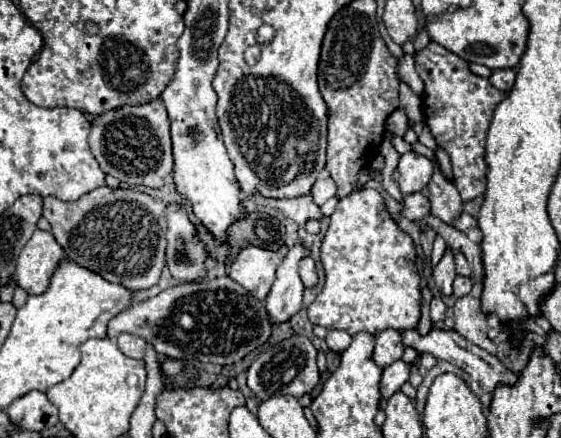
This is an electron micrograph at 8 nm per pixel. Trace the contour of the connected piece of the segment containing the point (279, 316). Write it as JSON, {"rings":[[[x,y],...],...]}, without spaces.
{"rings":[[[299,241],[287,251],[285,259],[277,267],[275,283],[265,301],[273,325],[289,321],[301,309],[305,287],[299,279],[299,263],[303,257],[309,257],[309,255],[311,255],[309,247]]]}

